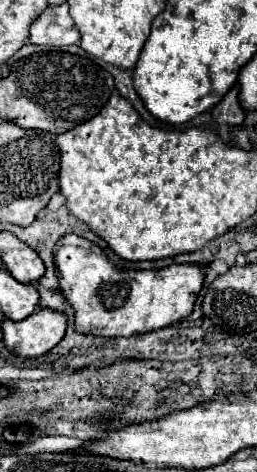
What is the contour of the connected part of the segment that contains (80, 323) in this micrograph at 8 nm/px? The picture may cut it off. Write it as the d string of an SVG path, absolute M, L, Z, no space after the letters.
M62 236L54 246L60 290L74 308L74 328L90 336L132 336L180 322L192 312L202 290L204 272L194 264L172 264L162 270L118 270L106 254L86 238Z

